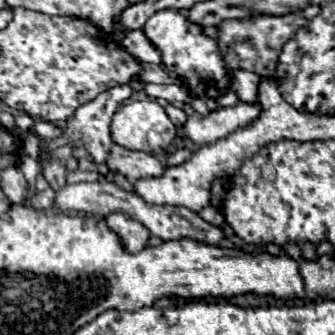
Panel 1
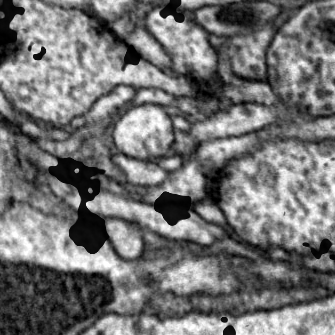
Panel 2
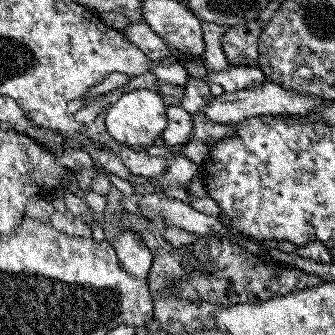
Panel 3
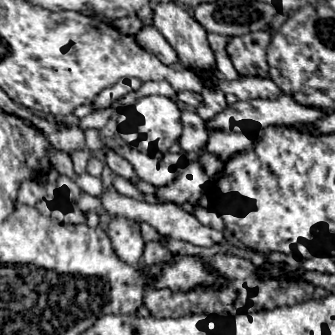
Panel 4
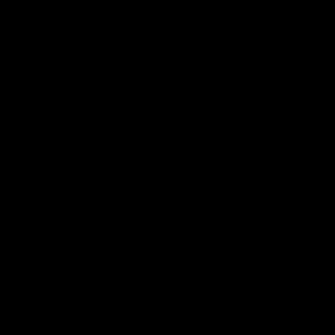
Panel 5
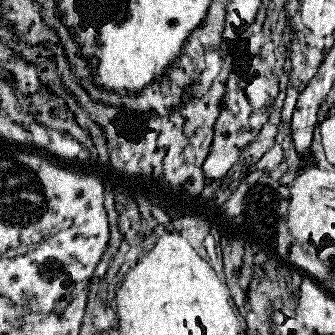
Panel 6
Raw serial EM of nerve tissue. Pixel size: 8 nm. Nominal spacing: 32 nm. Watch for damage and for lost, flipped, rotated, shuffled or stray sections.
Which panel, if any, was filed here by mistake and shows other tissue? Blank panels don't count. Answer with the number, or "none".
6

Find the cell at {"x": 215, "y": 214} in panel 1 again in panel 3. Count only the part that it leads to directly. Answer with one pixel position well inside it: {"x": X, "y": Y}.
{"x": 206, "y": 206}

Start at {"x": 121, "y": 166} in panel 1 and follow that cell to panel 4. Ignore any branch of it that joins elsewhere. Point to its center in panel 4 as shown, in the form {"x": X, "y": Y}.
{"x": 151, "y": 169}

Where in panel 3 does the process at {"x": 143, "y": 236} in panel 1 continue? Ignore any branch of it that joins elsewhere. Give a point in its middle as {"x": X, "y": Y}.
{"x": 133, "y": 256}

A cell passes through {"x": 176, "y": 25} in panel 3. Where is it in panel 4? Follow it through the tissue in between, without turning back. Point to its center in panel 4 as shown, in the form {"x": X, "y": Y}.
{"x": 187, "y": 39}

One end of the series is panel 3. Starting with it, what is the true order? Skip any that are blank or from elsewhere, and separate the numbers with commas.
3, 4, 2, 1

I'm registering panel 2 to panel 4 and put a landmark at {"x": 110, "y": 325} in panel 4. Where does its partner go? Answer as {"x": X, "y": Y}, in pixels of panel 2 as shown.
{"x": 113, "y": 324}

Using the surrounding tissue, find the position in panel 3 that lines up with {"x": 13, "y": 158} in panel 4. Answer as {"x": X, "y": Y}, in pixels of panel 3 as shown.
{"x": 18, "y": 175}

